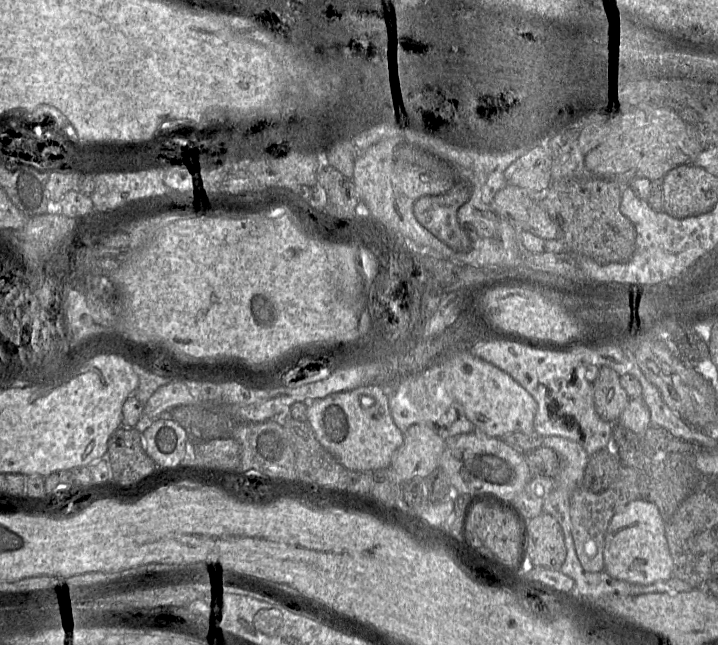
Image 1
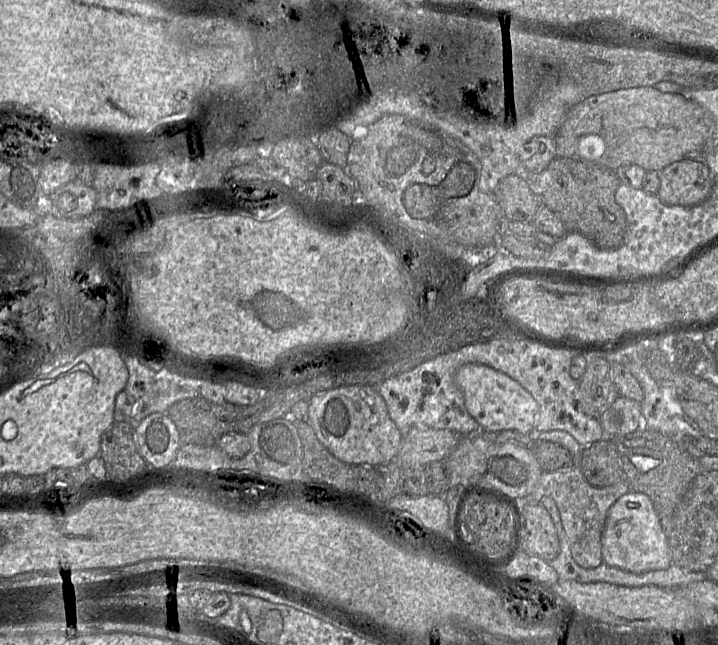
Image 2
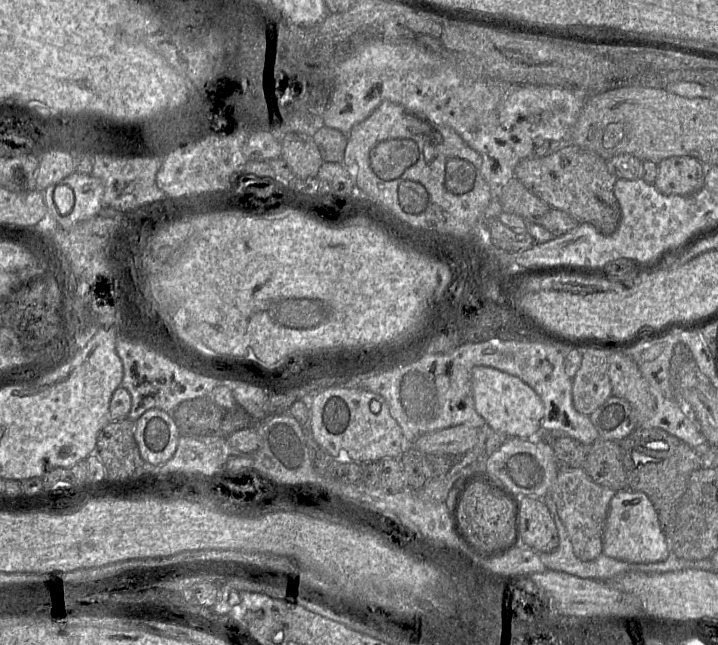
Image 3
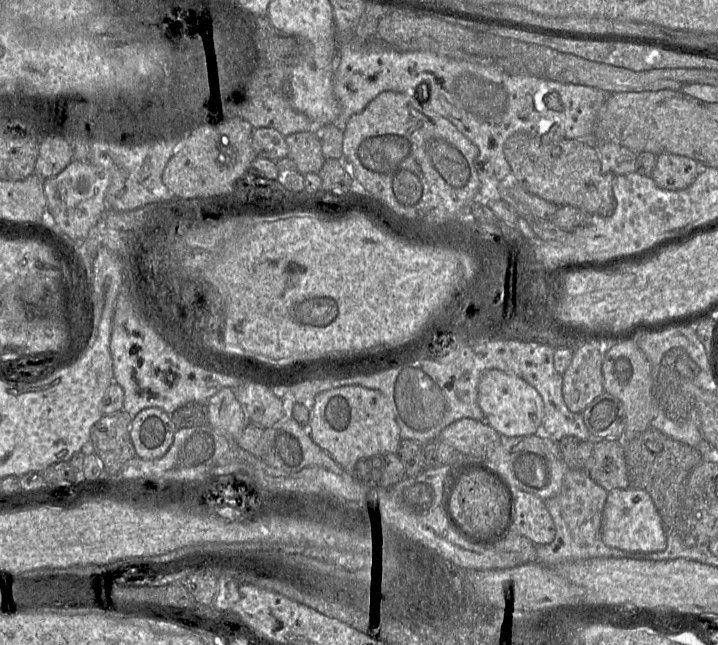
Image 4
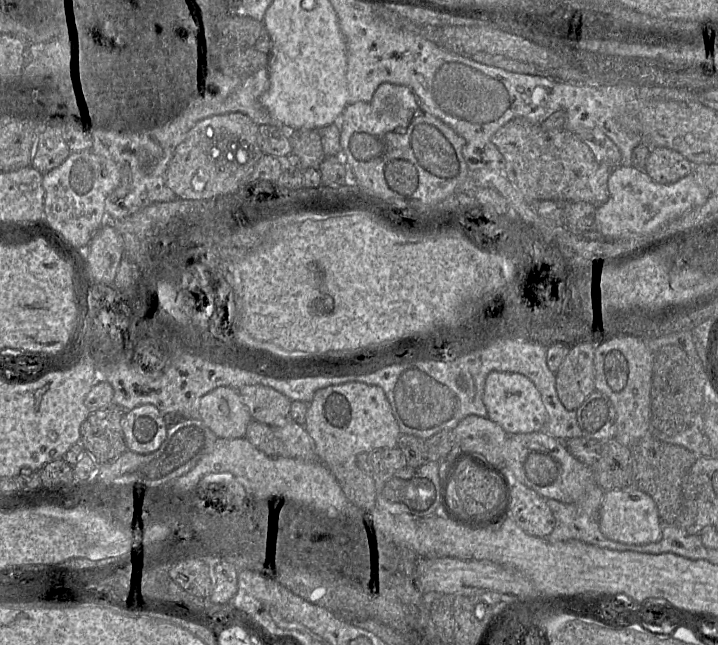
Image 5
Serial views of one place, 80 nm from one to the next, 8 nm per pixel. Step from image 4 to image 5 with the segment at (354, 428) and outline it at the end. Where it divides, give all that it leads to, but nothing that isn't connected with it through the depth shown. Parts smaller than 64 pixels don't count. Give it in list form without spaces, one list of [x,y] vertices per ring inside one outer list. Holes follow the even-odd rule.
[[[346,382],[317,390],[307,405],[304,428],[315,443],[319,460],[334,475],[349,501],[365,511],[372,510],[375,507],[376,499],[373,476],[367,475],[356,465],[356,457],[361,452],[397,446],[400,429],[393,416],[385,392],[377,385],[362,382]]]

